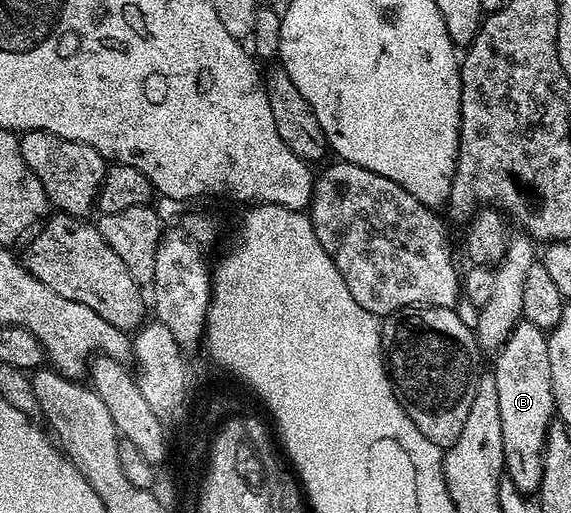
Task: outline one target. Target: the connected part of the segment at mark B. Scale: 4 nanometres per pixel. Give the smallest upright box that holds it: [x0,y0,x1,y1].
[491,320,554,495]

